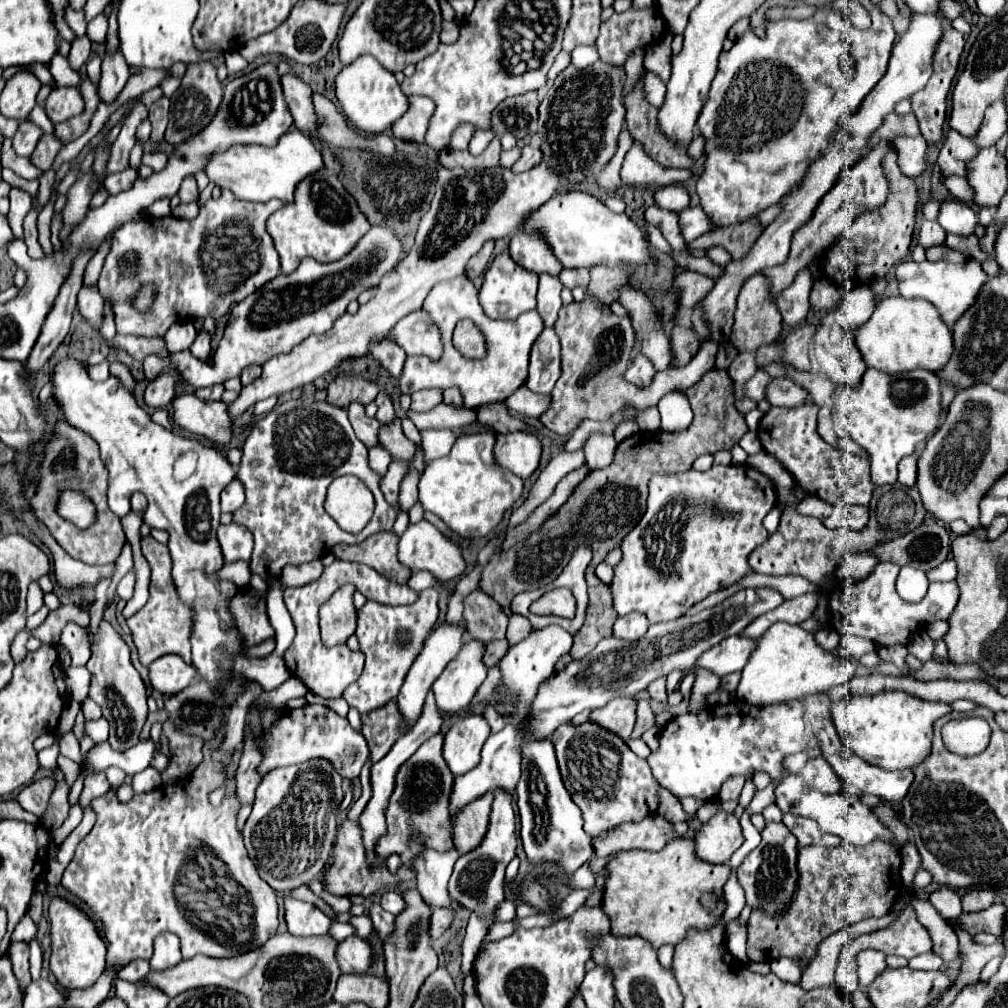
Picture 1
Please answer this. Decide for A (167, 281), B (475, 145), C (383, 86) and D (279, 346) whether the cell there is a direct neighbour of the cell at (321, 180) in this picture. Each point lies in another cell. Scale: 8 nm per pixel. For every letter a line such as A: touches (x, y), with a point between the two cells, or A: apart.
A: touches (272, 238)
B: apart
C: apart
D: touches (327, 262)

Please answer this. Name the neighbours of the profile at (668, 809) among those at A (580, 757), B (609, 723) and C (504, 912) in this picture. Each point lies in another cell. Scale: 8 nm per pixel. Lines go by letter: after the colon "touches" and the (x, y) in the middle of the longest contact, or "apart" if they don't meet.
A: touches (658, 799)
B: apart
C: apart

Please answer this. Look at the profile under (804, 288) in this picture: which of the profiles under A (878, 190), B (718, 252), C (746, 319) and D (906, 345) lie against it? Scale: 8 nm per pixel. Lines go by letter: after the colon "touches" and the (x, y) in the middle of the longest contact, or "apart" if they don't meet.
A: touches (793, 280)
B: apart
C: touches (779, 312)
D: apart

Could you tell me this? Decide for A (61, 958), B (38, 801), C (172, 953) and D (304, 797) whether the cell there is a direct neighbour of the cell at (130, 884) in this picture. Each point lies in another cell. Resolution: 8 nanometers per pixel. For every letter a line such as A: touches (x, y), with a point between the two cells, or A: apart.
A: touches (105, 941)
B: apart
C: touches (169, 932)
D: touches (255, 865)

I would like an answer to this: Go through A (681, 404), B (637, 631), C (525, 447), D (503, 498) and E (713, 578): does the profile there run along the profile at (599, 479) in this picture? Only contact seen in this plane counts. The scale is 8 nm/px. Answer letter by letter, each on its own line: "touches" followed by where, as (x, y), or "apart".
A: touches (678, 430)
B: touches (613, 624)
C: apart
D: apart
E: touches (647, 499)

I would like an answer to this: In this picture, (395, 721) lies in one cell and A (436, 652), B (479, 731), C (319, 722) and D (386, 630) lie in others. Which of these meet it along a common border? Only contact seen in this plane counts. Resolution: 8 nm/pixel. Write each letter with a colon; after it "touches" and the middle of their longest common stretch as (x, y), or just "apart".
A: touches (400, 714)
B: apart
C: touches (366, 743)
D: touches (379, 707)

